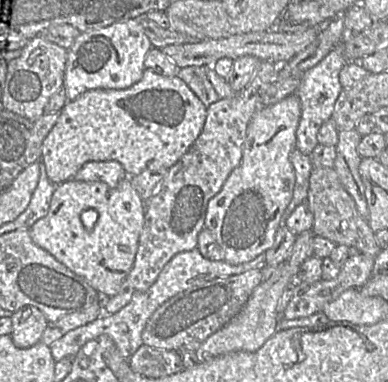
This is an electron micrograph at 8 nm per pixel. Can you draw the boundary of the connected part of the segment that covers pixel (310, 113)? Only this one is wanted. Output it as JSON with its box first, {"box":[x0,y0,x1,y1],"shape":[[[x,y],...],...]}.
{"box":[294,44,350,156],"shape":[[[342,44],[334,47],[320,62],[301,74],[301,83],[294,92],[300,99],[301,117],[296,130],[296,148],[309,156],[318,144],[317,133],[321,125],[332,117],[335,102],[343,89],[339,73],[350,62],[344,56]]]}

